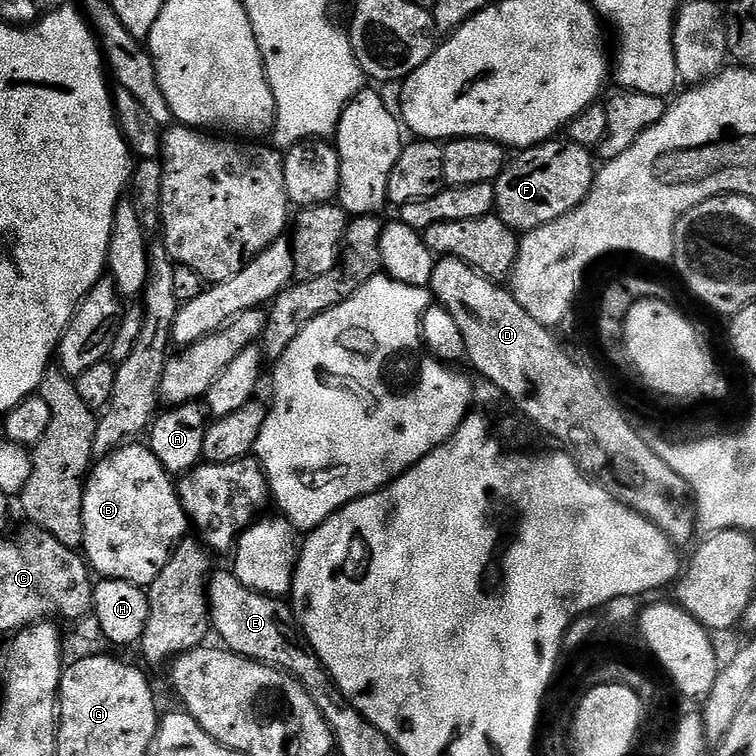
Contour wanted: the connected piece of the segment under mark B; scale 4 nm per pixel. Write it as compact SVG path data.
M125 442L119 448L101 455L91 465L82 498L82 555L97 577L147 586L154 582L162 566L166 566L172 549L185 535L186 517L180 510L178 488L173 477L158 462L151 448L136 443L140 442Z

